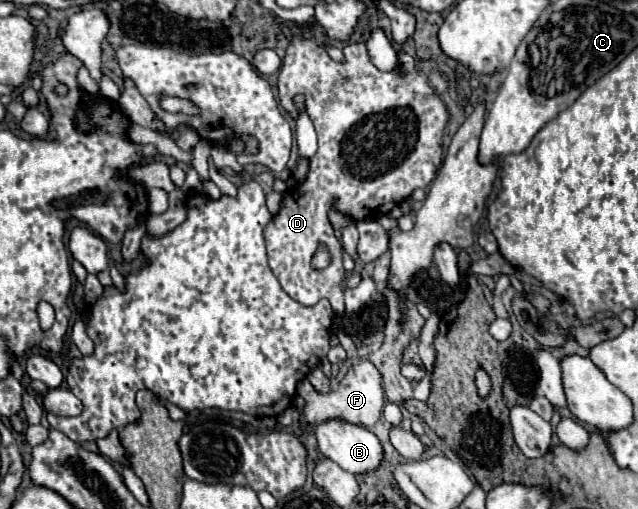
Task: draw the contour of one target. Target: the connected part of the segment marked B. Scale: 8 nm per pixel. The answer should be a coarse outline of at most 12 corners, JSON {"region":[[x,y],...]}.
{"region":[[362,425],[314,427],[318,451],[352,475],[380,469],[380,439]]}

